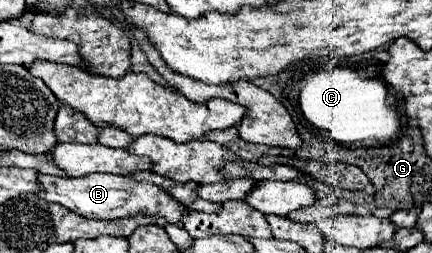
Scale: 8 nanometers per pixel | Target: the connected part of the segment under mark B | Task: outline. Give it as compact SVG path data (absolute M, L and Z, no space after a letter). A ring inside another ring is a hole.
M39 174L39 192L37 196L47 202L57 202L69 210L73 210L79 216L85 218L99 218L99 220L115 220L125 218L131 214L155 214L165 218L167 222L181 226L181 216L185 212L185 206L179 206L179 202L173 202L169 194L165 194L159 186L137 182L129 176L117 176L117 174L87 174L79 178L63 178L63 176L45 176Z

